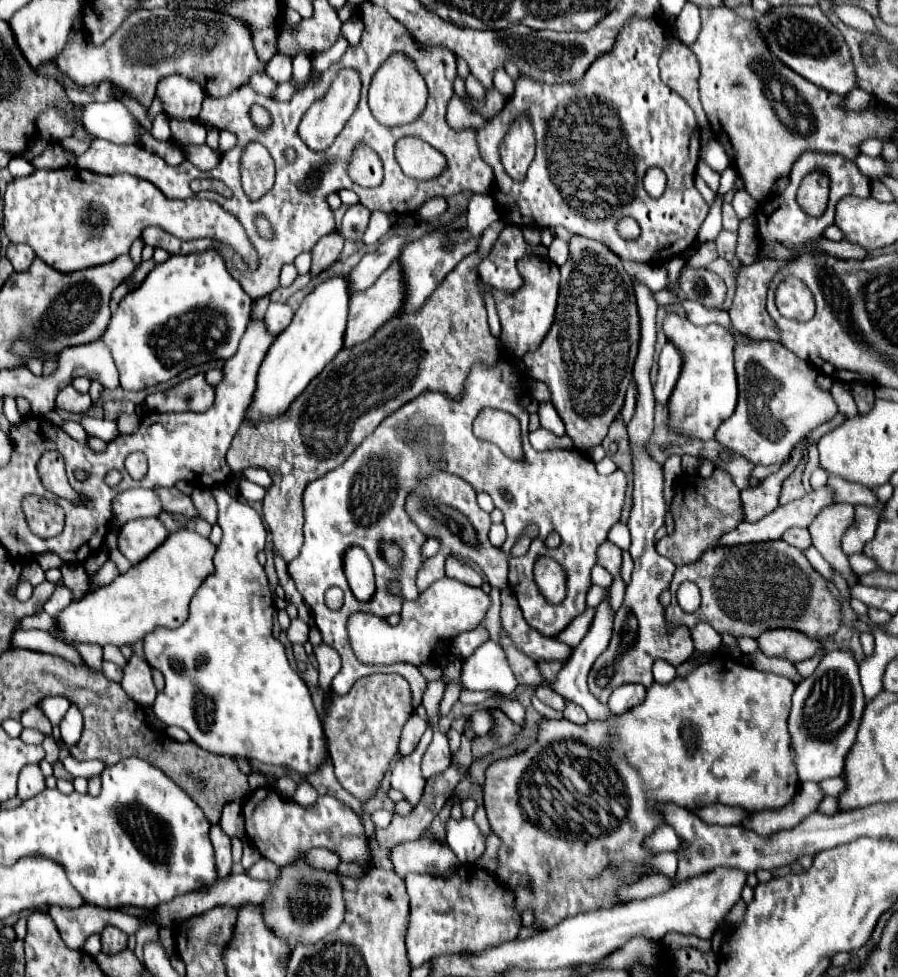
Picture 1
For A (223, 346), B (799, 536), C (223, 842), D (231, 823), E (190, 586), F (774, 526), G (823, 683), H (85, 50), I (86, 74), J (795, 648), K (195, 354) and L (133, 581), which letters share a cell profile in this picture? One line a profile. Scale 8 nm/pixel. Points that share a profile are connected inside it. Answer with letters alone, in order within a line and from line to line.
A K
B
C
D
E L
F
G
H I
J

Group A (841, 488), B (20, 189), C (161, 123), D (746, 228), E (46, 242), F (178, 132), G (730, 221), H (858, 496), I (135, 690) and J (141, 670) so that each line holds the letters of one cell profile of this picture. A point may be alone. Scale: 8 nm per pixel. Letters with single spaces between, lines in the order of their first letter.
A H
B E
C
D
F
G
I J

